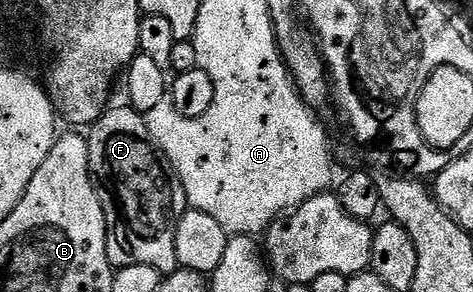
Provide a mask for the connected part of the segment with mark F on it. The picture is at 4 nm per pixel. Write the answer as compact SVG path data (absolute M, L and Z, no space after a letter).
M132 107L113 109L101 114L101 118L88 130L89 171L93 174L93 186L97 188L99 203L107 223L107 255L114 267L142 265L155 267L162 275L178 269L175 255L175 231L179 219L185 213L187 202L183 183L178 179L173 164L164 157L147 131L144 116Z

